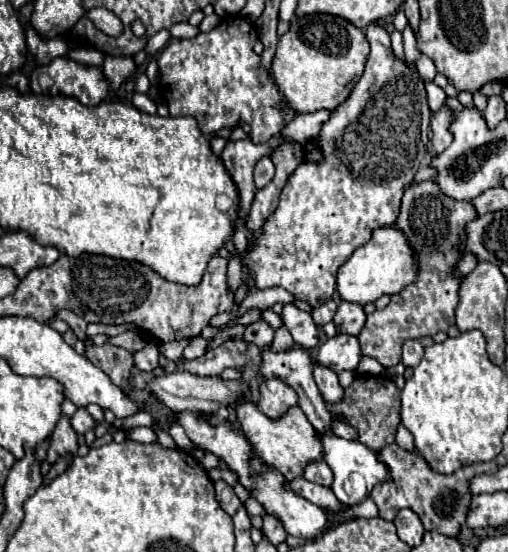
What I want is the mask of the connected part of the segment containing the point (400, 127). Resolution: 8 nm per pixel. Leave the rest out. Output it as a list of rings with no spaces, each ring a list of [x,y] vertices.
[[[376,23],[368,25],[366,37],[370,41],[370,55],[360,81],[350,97],[332,111],[326,123],[322,123],[320,133],[314,137],[316,145],[322,149],[322,161],[300,161],[280,193],[276,211],[264,221],[262,235],[248,245],[244,257],[248,277],[258,289],[284,287],[296,299],[302,299],[312,307],[320,307],[332,297],[336,289],[336,271],[342,261],[346,261],[356,247],[368,243],[374,229],[396,223],[404,187],[412,183],[420,161],[428,153],[432,111],[420,75],[412,71],[406,61],[394,57],[390,35],[384,27]]]

